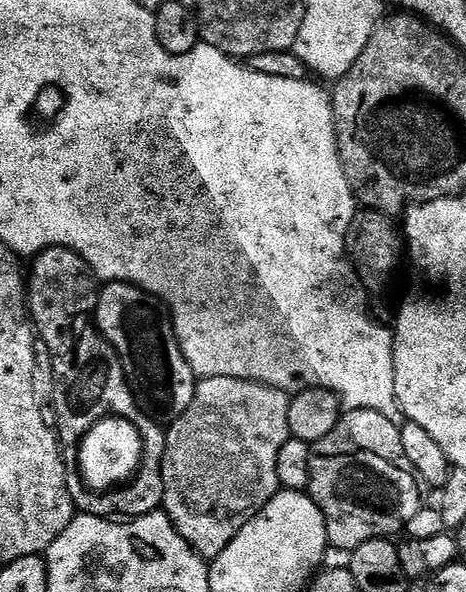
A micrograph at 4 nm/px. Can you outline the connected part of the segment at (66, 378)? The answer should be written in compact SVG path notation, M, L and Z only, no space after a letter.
M48 248L44 252L39 252L31 261L31 264L32 276L30 272L26 280L26 307L35 331L42 341L43 347L44 344L48 347L48 356L52 359L52 400L56 403L57 416L54 424L58 429L58 439L61 445L65 449L75 449L96 423L108 417L128 419L140 432L143 444L143 456L139 471L130 482L113 491L93 494L86 490L79 471L69 471L68 486L77 509L86 516L97 516L103 520L119 518L124 522L137 520L151 512L161 511L164 502L162 462L166 454L166 432L153 417L149 416L137 404L136 396L133 394L132 387L128 384L126 374L122 370L122 362L118 358L118 354L112 348L112 345L105 340L99 328L96 327L94 313L100 297L98 277L92 273L92 267L77 252L69 248Z

